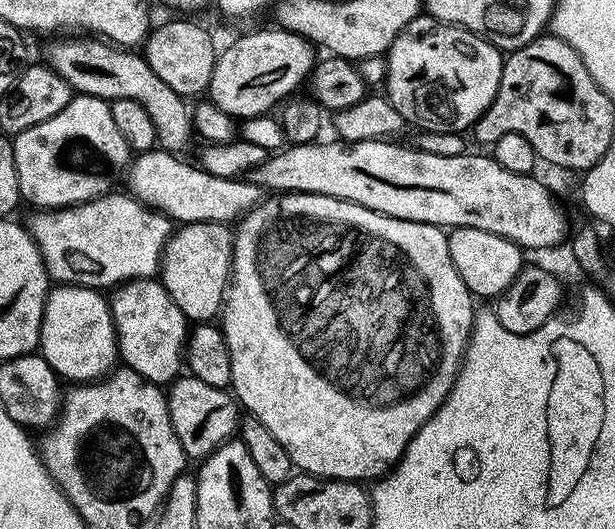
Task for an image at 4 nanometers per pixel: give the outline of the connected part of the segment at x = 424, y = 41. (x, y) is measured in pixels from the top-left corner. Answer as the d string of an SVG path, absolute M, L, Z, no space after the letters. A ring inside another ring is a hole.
M422 16L389 49L387 99L406 123L426 122L436 132L465 132L468 126L476 127L499 94L505 60L506 55L480 34Z

